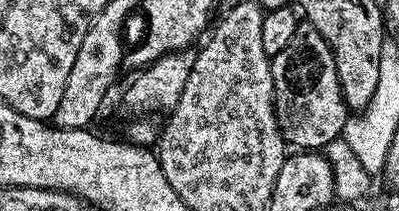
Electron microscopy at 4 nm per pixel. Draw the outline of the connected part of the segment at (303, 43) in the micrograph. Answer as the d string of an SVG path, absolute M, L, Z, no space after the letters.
M306 20L298 21L295 36L291 36L287 48L271 60L273 72L273 111L277 113L277 123L281 134L290 147L301 152L317 152L321 146L329 146L342 137L345 121L351 117L351 111L344 102L340 90L339 76L336 75L336 58L332 54L327 40Z

